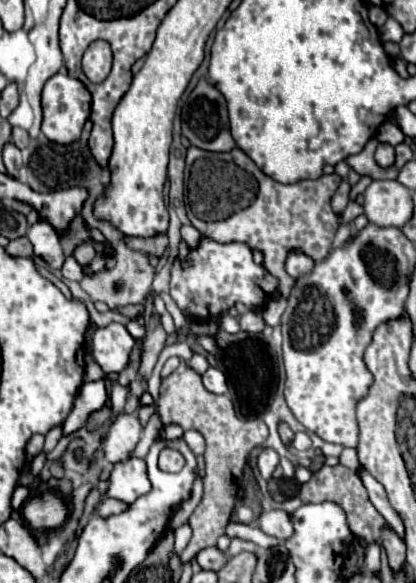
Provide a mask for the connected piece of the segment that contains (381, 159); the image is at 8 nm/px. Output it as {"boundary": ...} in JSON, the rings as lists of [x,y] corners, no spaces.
{"boundary":[[[378,144],[374,158],[376,158],[376,162],[382,168],[390,168],[394,164],[394,146],[390,146],[390,144]]]}

